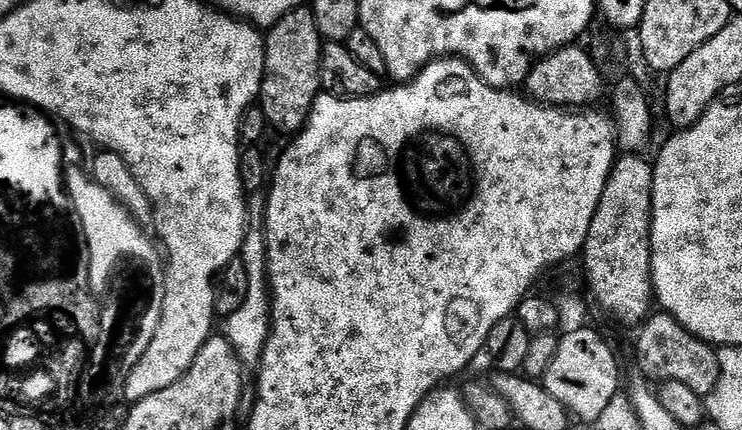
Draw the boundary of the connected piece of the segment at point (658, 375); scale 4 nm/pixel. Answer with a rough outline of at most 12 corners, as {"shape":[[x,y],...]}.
{"shape":[[673,316],[639,325],[637,366],[649,381],[690,386],[720,381],[717,349]]}

